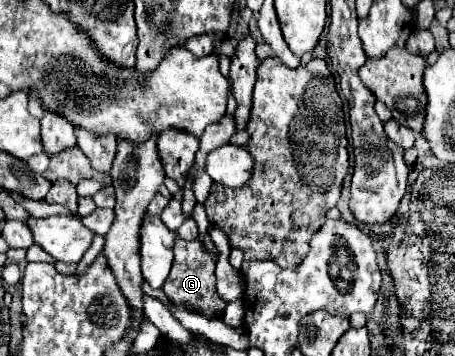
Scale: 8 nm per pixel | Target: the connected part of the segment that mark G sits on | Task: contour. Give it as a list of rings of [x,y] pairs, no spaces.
[[[177,235],[173,251],[175,251],[173,267],[163,285],[163,293],[169,297],[171,305],[175,305],[183,311],[201,313],[207,319],[219,317],[229,303],[225,299],[221,299],[221,295],[217,293],[217,287],[215,287],[215,281],[217,281],[215,279],[215,255],[211,251],[207,251],[207,247],[203,245],[203,241],[199,237],[187,241],[181,235]]]

